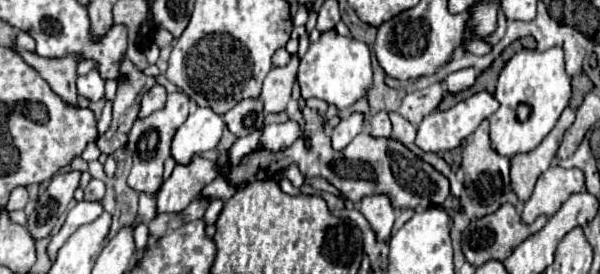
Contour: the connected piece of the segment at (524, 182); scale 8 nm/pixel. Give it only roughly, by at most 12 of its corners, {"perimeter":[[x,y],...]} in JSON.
{"perimeter":[[565,108],[535,150],[511,158],[511,188],[529,200],[537,178],[555,160],[575,112]]}

